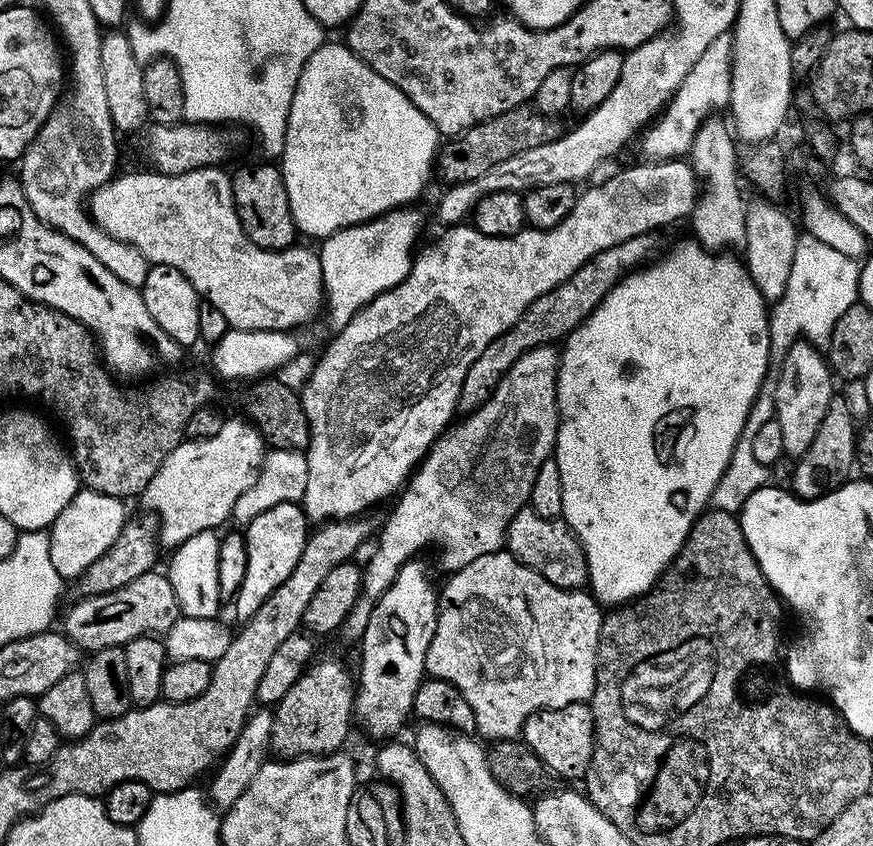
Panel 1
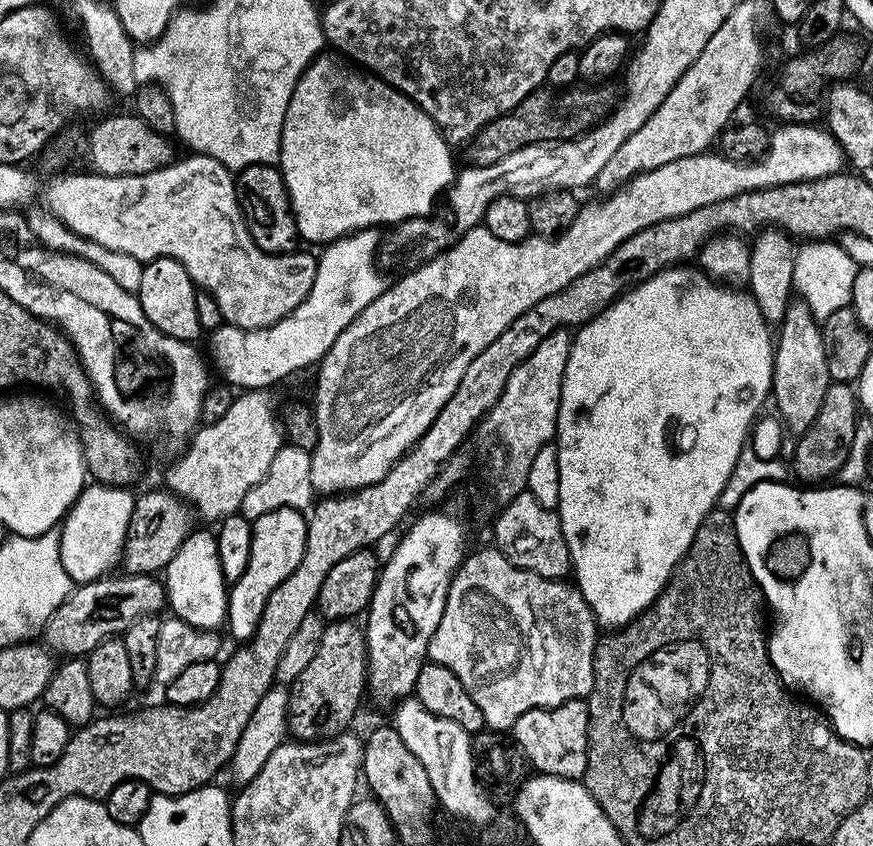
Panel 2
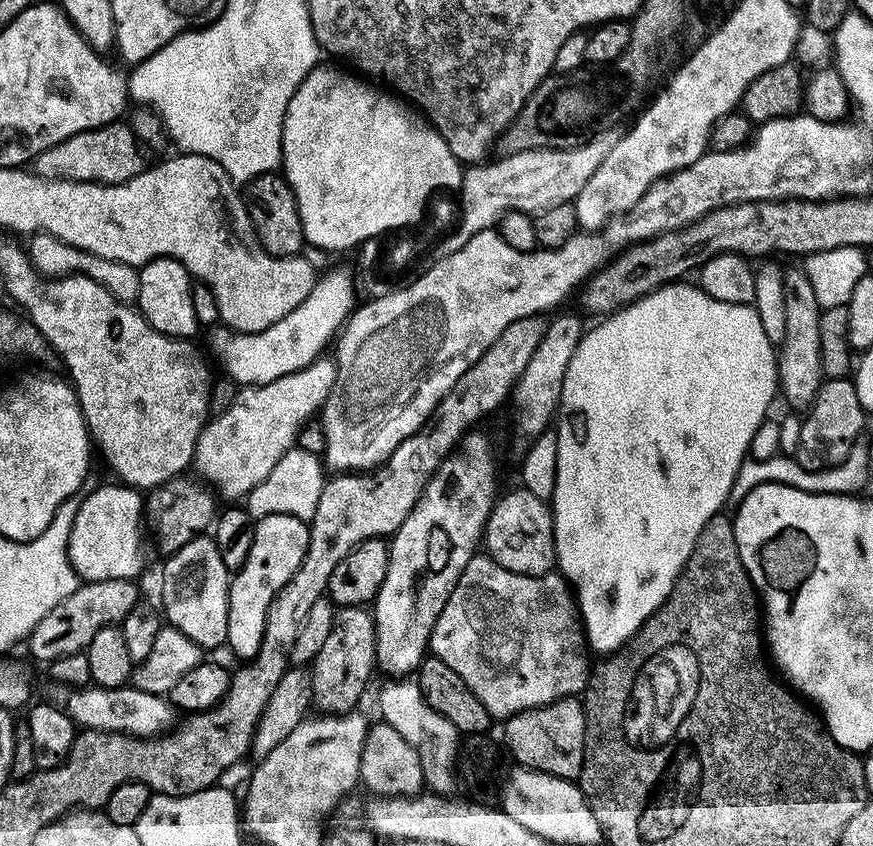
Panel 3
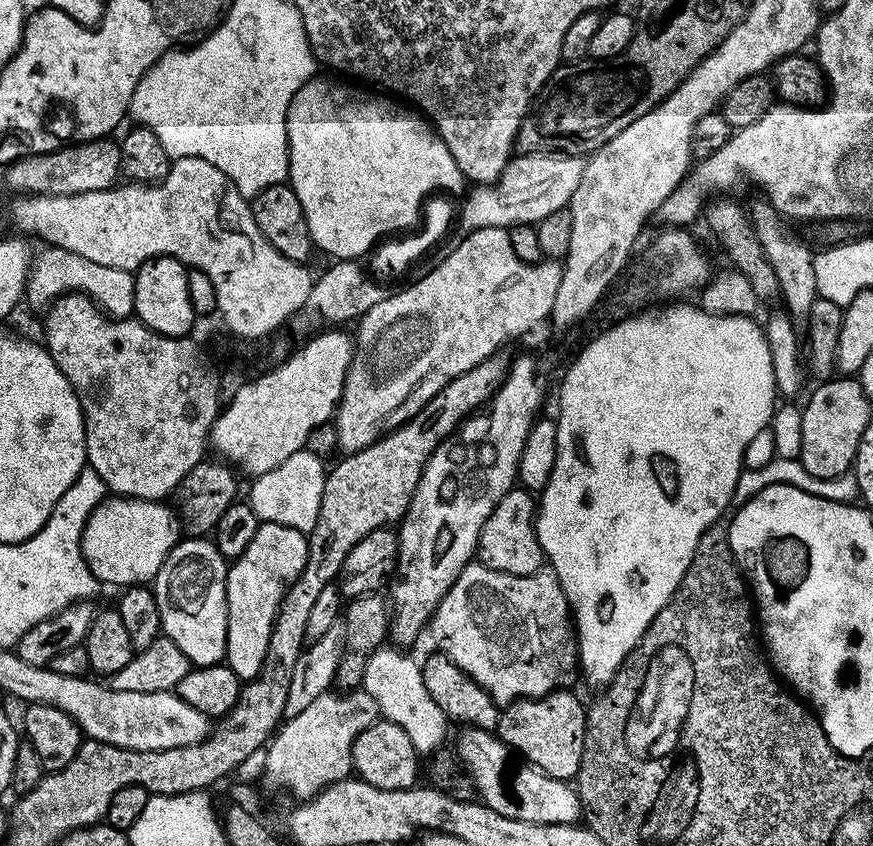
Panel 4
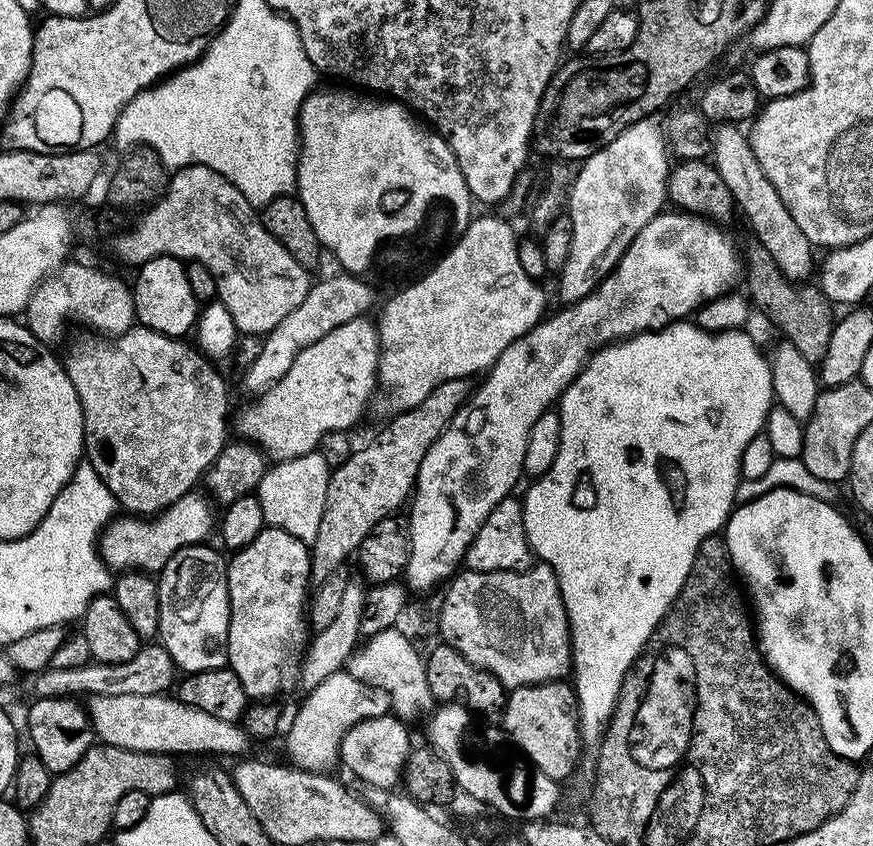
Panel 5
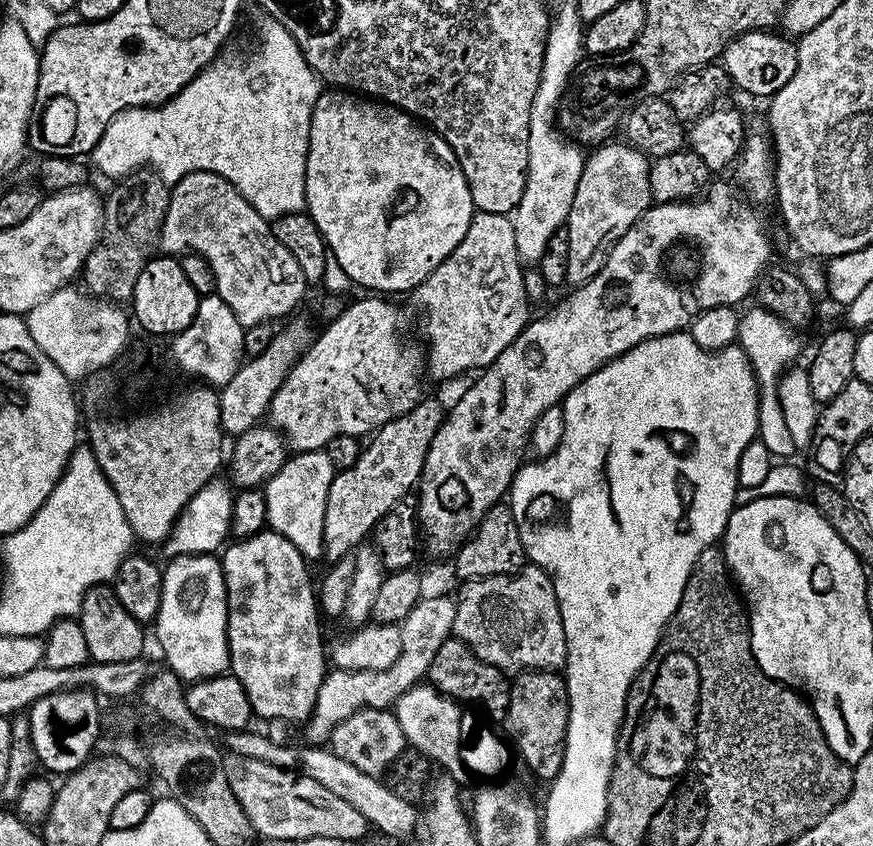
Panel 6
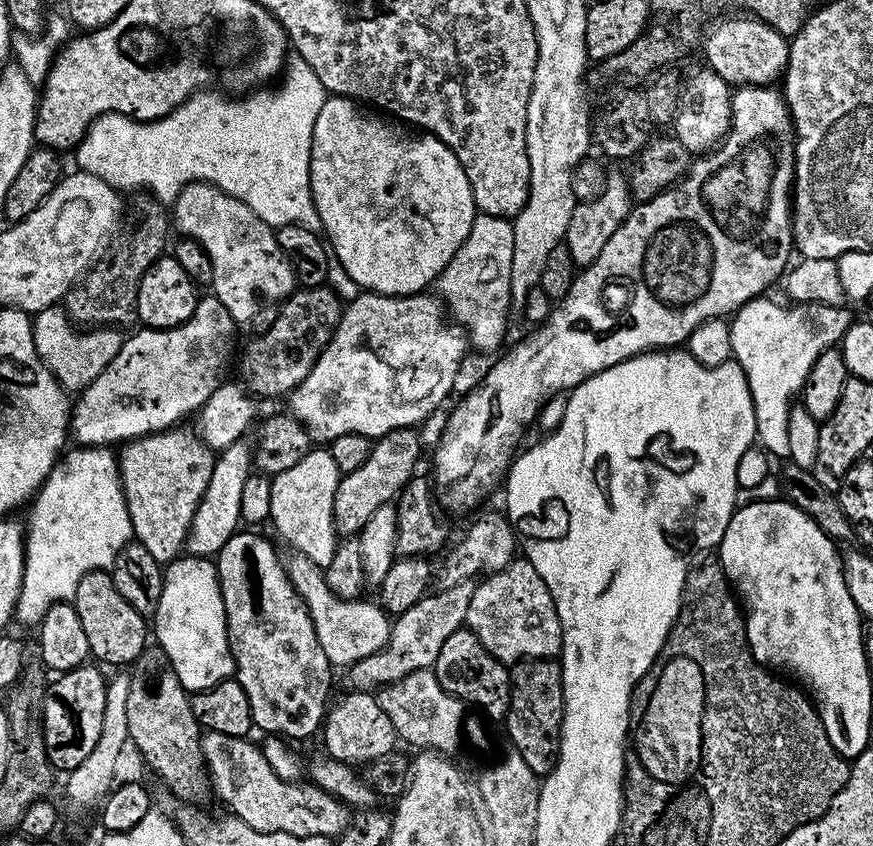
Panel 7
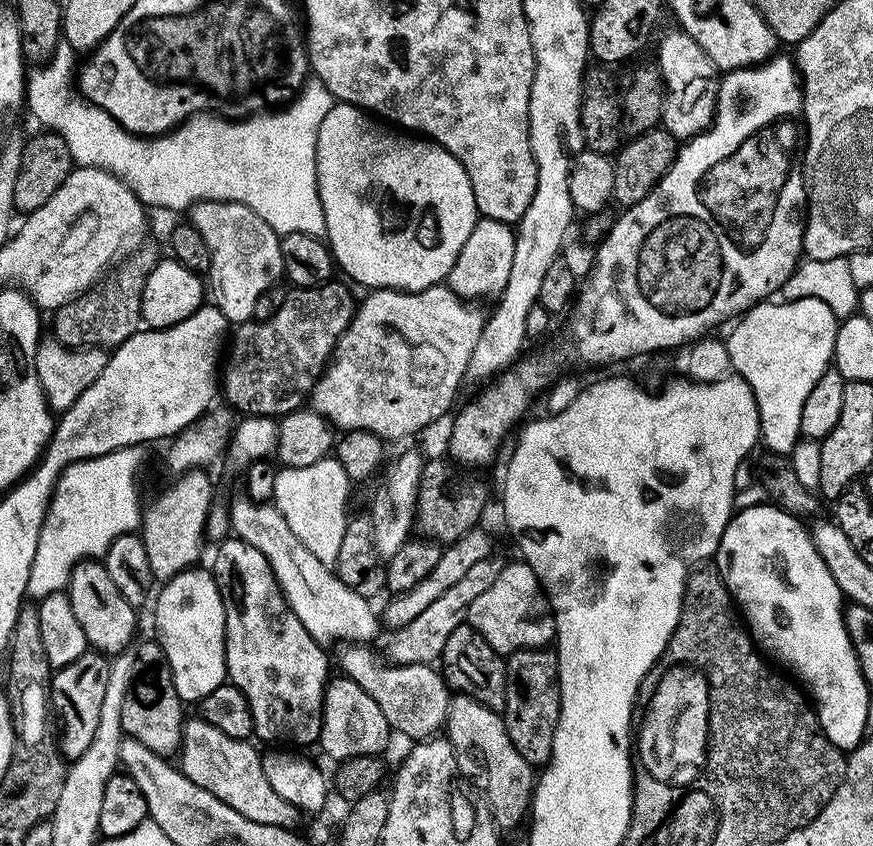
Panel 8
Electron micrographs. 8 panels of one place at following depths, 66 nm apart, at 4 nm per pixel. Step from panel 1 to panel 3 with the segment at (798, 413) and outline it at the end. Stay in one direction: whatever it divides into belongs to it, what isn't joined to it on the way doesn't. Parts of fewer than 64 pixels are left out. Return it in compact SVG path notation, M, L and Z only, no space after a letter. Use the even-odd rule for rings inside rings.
M803 267L784 268L784 289L786 290L786 338L778 350L778 392L792 408L811 408L820 385L826 377L820 357L820 313L818 294L805 274Z

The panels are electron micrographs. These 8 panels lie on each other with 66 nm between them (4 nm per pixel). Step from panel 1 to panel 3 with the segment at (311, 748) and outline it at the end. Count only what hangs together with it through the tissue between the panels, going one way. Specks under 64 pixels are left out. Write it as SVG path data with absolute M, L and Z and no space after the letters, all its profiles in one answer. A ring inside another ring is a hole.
M364 606L337 608L334 630L318 650L310 666L312 699L324 714L343 714L357 707L356 703L368 688L368 679L378 668L376 659L376 622L373 613Z

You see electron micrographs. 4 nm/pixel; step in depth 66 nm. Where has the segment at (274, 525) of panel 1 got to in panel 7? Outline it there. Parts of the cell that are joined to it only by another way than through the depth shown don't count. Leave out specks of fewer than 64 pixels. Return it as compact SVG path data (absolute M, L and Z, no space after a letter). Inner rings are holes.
M259 531L236 532L214 557L226 610L228 648L236 663L234 679L242 686L242 690L246 690L246 698L250 698L252 723L257 729L261 728L264 734L287 738L289 741L304 740L315 732L317 735L326 719L334 667L318 644L311 616L304 600L291 584L285 561L276 553L275 546L256 532Z

